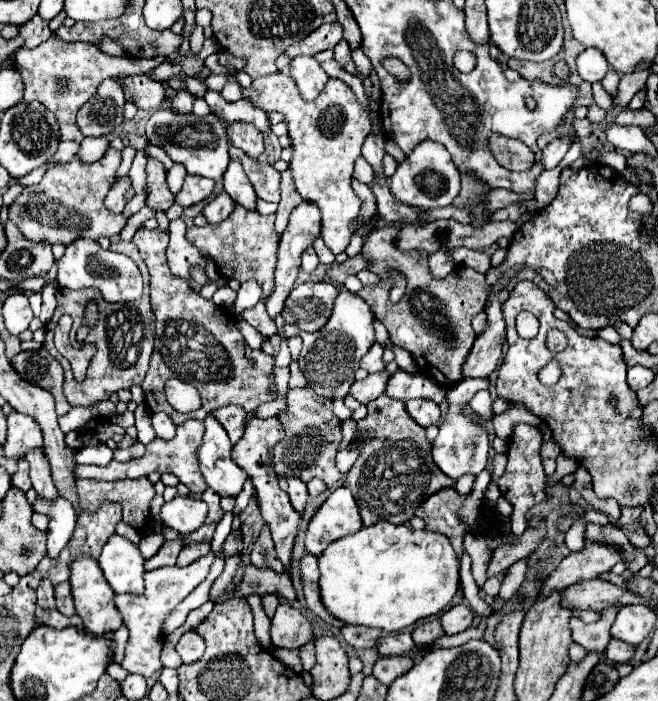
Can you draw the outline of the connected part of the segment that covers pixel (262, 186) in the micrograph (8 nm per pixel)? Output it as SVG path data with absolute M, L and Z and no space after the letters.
M230 146L230 156L240 158L244 172L248 174L258 198L268 200L268 202L280 202L280 172L274 170L274 166L246 158L234 146Z

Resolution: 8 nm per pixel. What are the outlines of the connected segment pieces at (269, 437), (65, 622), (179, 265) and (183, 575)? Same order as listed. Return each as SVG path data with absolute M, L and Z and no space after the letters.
M252 418L246 424L246 432L244 436L234 444L232 448L232 460L244 468L248 472L248 476L254 482L254 488L258 492L258 502L260 502L260 512L264 522L270 526L272 530L272 538L276 544L276 552L278 558L282 560L286 572L290 572L290 558L292 558L292 548L294 548L294 540L296 534L300 530L300 514L292 508L290 498L284 490L280 490L278 486L278 478L274 474L274 464L272 464L272 450L274 446L282 440L282 424L278 422L278 418L268 418L268 420L260 420L260 418Z
M37 606L36 618L38 620L42 620L44 625L48 625L52 628L66 628L66 626L76 626L78 630L80 630L80 628L84 630L84 626L82 626L82 620L80 620L78 616L70 616L70 618L66 618L66 616L60 613L56 608L43 609Z
M182 218L170 222L170 246L168 246L168 264L172 274L190 280L190 266L206 266L198 248L186 238L186 224Z
M210 550L206 556L200 560L188 564L188 566L166 566L166 568L156 568L152 572L144 574L144 594L134 596L134 594L122 594L114 596L114 604L122 614L124 626L130 630L130 640L126 644L126 654L120 666L128 674L140 674L144 678L150 678L152 674L160 672L164 666L160 662L160 650L162 650L162 622L164 618L178 606L206 576L216 560L216 554Z

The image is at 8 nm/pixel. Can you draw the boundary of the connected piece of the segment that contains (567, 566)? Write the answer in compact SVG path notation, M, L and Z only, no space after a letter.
M586 540L580 552L570 552L560 562L560 566L546 578L544 592L550 594L552 590L564 590L580 580L598 578L602 572L608 572L620 560L622 554L618 552L618 548L606 548L606 544Z

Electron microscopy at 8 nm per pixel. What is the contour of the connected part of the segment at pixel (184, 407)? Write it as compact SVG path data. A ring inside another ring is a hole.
M168 380L166 382L166 398L172 408L178 412L192 412L200 408L200 396L198 390L192 384L186 384L182 380Z

